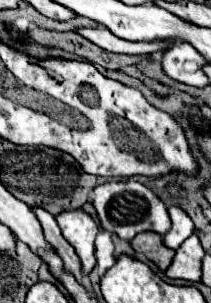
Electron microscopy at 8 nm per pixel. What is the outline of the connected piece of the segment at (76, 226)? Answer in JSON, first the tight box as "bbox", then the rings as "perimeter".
{"bbox":[55,209,99,275],"perimeter":[[[83,209],[61,211],[55,219],[61,227],[63,237],[73,245],[75,253],[79,255],[81,265],[83,265],[83,273],[87,275],[95,265],[95,245],[93,243],[95,243],[95,237],[99,233],[97,223]]]}

